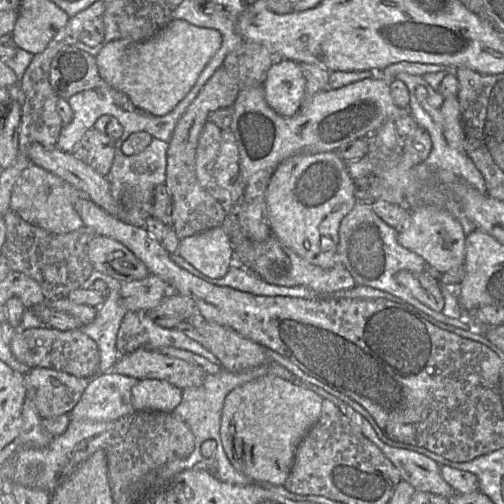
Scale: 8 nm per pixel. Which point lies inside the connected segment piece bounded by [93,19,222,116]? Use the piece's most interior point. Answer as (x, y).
(156, 74)

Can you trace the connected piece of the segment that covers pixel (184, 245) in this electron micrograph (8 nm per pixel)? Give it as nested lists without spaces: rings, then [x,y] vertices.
[[[218,226],[180,240],[177,254],[210,278],[222,278],[231,265],[229,235]]]

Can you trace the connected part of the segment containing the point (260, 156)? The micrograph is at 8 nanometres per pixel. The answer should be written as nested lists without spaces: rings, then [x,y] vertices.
[[[368,78],[368,79],[354,82],[354,83],[344,86],[342,88],[325,89],[325,90],[319,91],[314,95],[311,103],[307,107],[303,107],[303,104],[302,104],[302,108],[300,109],[300,111],[292,117],[281,116],[268,105],[268,103],[264,97],[264,92],[263,92],[262,86],[263,85],[240,89],[237,99],[232,106],[232,121],[231,121],[229,129],[233,133],[235,139],[236,139],[236,142],[237,142],[238,151],[239,151],[240,173],[242,175],[242,178],[243,178],[246,186],[248,185],[249,181],[252,178],[254,178],[258,173],[275,170],[276,167],[280,163],[282,163],[284,160],[290,158],[294,155],[301,154],[301,153],[319,153],[319,152],[336,151],[339,147],[341,147],[342,145],[344,145],[350,141],[353,141],[355,139],[360,139],[360,138],[366,138],[366,137],[369,137],[369,136],[375,134],[389,120],[397,120],[401,116],[410,115],[409,113],[407,113],[406,110],[403,111],[394,103],[392,96],[391,96],[391,92],[390,92],[389,81],[383,80],[383,79]]]

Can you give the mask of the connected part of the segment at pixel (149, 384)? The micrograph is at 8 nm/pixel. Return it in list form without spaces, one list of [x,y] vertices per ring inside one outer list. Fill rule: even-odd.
[[[139,380],[131,392],[134,410],[173,412],[182,401],[182,391],[164,380]]]

